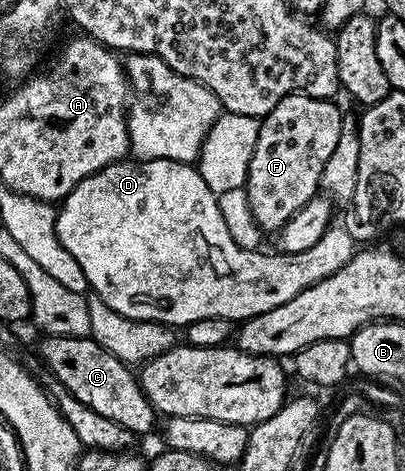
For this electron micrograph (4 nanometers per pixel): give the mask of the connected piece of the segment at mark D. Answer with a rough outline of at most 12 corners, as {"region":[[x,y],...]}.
{"region":[[123,159],[76,183],[56,235],[130,320],[241,323],[340,271],[228,235],[193,164]]}

